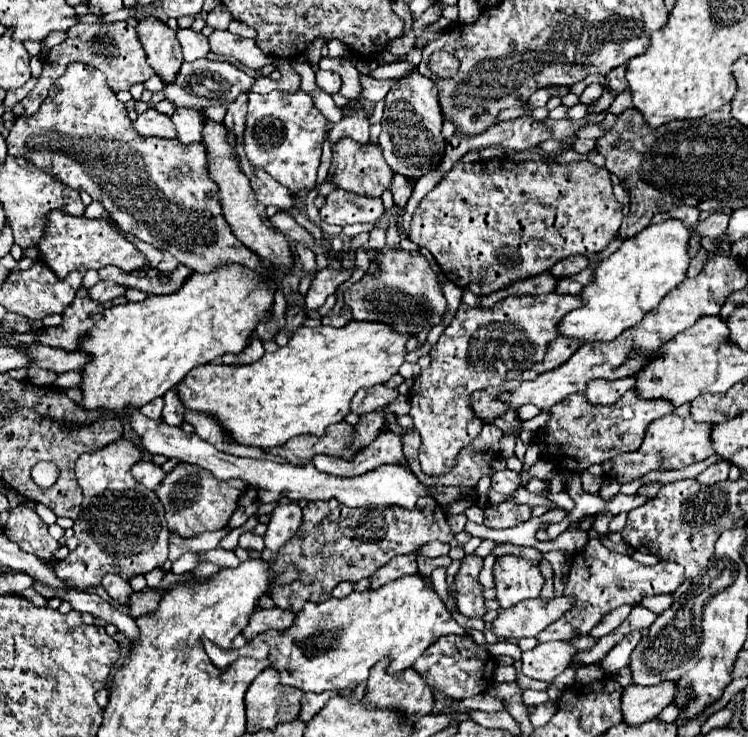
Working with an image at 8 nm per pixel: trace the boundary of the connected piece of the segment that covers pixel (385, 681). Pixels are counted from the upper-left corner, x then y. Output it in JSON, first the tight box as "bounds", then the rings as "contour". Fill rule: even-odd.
{"bounds":[364,659,434,719],"contour":[[[382,659],[376,667],[372,667],[368,677],[368,693],[364,699],[368,703],[404,711],[414,715],[414,719],[428,715],[434,707],[434,691],[428,687],[428,681],[412,667],[398,673],[388,673],[386,669],[388,659]]]}

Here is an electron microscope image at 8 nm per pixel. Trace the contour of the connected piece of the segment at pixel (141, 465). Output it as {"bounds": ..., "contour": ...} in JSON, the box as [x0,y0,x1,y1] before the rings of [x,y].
{"bounds":[132,461,164,489],"contour":[[[138,461],[138,463],[134,463],[132,465],[132,477],[138,481],[138,483],[142,483],[144,487],[148,487],[148,489],[156,489],[158,485],[160,485],[160,481],[164,479],[164,471],[162,471],[162,467],[160,465],[154,465],[152,461]]]}

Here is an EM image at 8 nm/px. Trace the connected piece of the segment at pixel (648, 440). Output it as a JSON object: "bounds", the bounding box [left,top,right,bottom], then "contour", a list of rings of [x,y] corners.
{"bounds":[602,413,714,483],"contour":[[[672,413],[656,419],[648,427],[644,443],[638,451],[616,455],[616,459],[610,459],[602,467],[604,467],[604,473],[608,477],[614,475],[618,483],[630,483],[654,469],[682,469],[682,467],[688,467],[690,463],[704,461],[706,457],[714,455],[710,435],[712,435],[712,423],[696,423],[692,417],[682,419],[676,413]]]}

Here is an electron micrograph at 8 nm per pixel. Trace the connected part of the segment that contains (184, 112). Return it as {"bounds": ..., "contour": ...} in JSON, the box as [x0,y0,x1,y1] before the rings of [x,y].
{"bounds":[172,109,206,145],"contour":[[[176,109],[176,113],[172,115],[172,121],[178,129],[178,141],[186,145],[200,141],[200,129],[204,129],[204,123],[206,123],[204,113],[196,109]]]}

